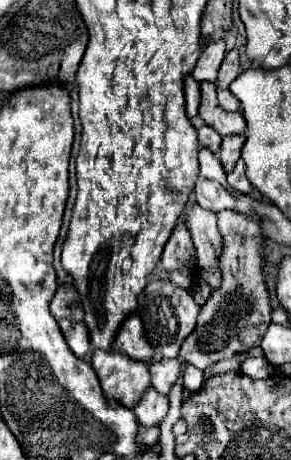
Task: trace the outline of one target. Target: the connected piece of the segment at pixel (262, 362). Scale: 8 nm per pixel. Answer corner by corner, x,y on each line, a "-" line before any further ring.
248,357
244,363
242,363
242,369
240,369
244,375
248,377
254,377
254,379
264,379
264,377
270,377
274,373
274,367
264,359
264,357

